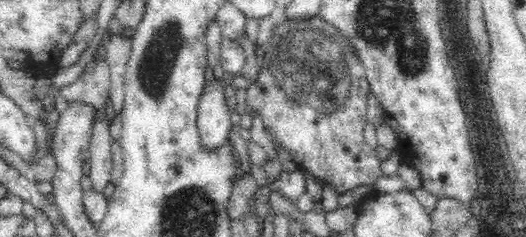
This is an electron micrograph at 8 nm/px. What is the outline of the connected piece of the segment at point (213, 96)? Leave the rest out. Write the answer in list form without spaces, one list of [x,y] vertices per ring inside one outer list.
[[[212,81],[206,84],[197,108],[196,130],[201,151],[216,153],[227,143],[229,122],[223,91]]]

